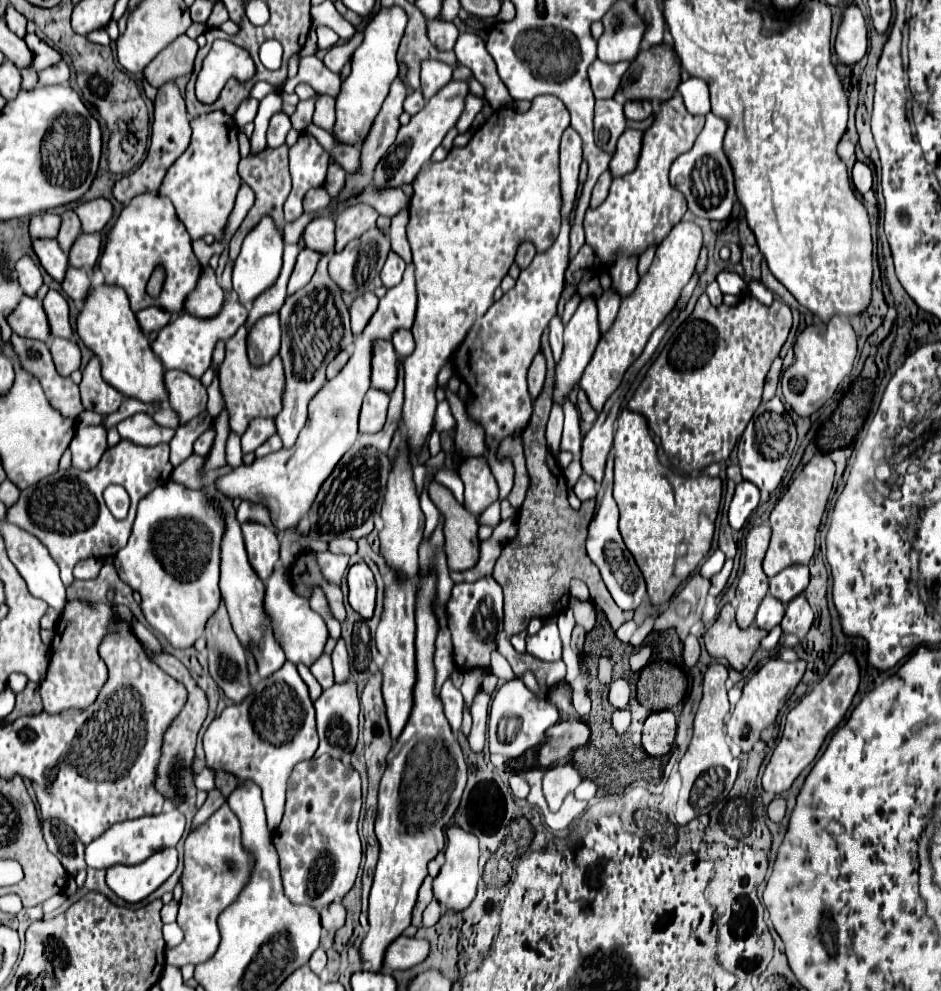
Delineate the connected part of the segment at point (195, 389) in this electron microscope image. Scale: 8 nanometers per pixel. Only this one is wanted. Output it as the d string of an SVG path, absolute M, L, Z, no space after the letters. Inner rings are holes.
M167 370L165 384L169 388L169 404L181 416L181 424L201 414L207 406L207 388L199 378L189 376L181 370Z

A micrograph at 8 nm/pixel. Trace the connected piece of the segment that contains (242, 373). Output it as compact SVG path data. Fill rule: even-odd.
M241 326L237 334L225 342L227 346L225 358L219 370L221 394L229 410L229 426L237 436L241 436L241 432L247 430L253 418L259 418L259 416L275 418L283 408L283 392L285 392L285 374L283 374L281 358L275 356L267 366L261 366L261 368L249 364L247 350L245 350L245 338L247 338L247 328Z

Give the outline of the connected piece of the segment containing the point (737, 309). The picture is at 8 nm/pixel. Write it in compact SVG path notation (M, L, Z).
M703 294L697 300L693 314L679 326L661 354L647 370L635 396L629 402L629 410L647 418L651 430L659 436L669 462L685 472L703 472L713 462L729 458L737 440L743 436L747 422L753 418L757 406L763 400L765 376L779 356L791 330L791 310L781 300L771 306L763 306L751 294L743 294L737 306L713 306Z

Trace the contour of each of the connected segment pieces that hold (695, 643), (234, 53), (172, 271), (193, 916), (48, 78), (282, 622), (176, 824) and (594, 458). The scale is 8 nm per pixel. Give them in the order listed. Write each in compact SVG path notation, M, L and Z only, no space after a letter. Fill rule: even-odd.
M687 636L683 650L683 661L687 668L693 668L699 660L699 640L695 636Z
M215 40L197 76L197 98L204 104L212 104L229 78L251 80L255 72L255 62L251 60L249 52L229 40Z
M141 194L123 208L115 226L107 234L105 252L101 254L99 268L105 274L107 286L119 286L127 292L133 312L139 312L149 306L179 312L183 308L187 294L195 288L201 274L201 264L191 250L191 238L183 222L177 218L171 200L151 194ZM157 264L165 266L167 280L163 284L161 296L151 298L145 292L145 284Z
M228 804L221 806L185 840L185 864L181 874L183 896L179 902L177 924L185 932L183 942L219 944L217 916L237 898L249 876L249 856L241 848L240 823Z
M59 62L53 68L45 68L39 72L39 84L41 86L51 86L51 84L69 84L71 78L71 68L67 62Z
M277 566L265 584L265 604L263 606L271 620L275 642L283 648L287 660L293 664L303 662L305 666L311 666L323 652L323 646L327 640L327 626L323 618L309 608L307 598L301 598L293 590L293 584L289 580L291 580L289 570L283 566Z
M179 810L163 812L159 816L143 816L137 820L125 820L113 824L105 836L99 836L85 848L85 862L91 868L109 868L113 864L139 864L157 850L177 846L185 832L185 816Z
M601 412L593 428L583 438L583 450L581 450L583 472L589 474L597 484L601 484L603 480L605 462L613 446L613 424L615 416L611 418L611 412Z

